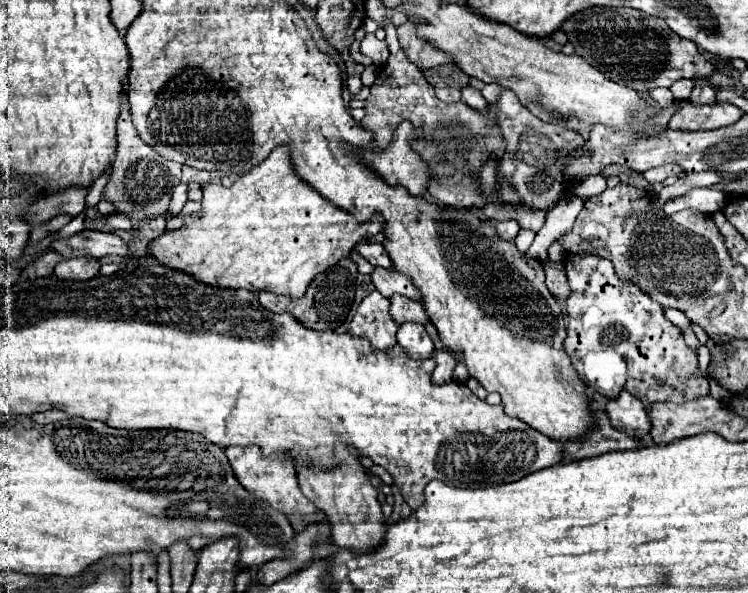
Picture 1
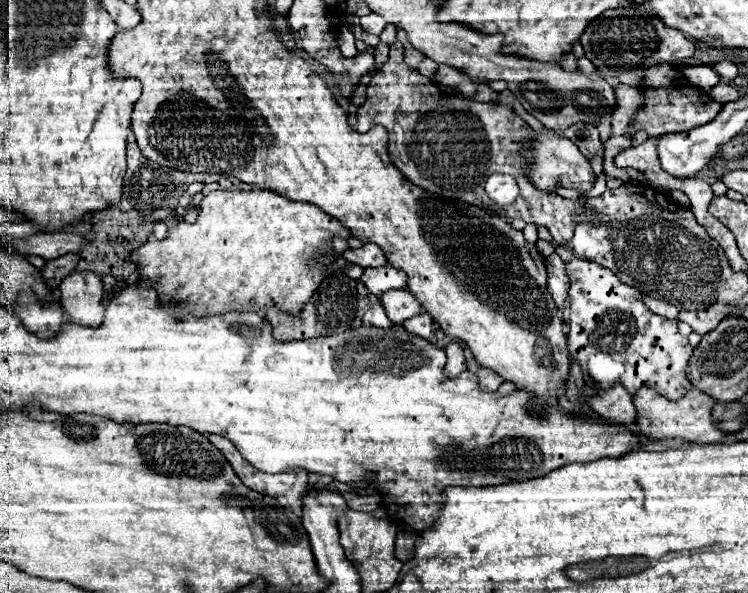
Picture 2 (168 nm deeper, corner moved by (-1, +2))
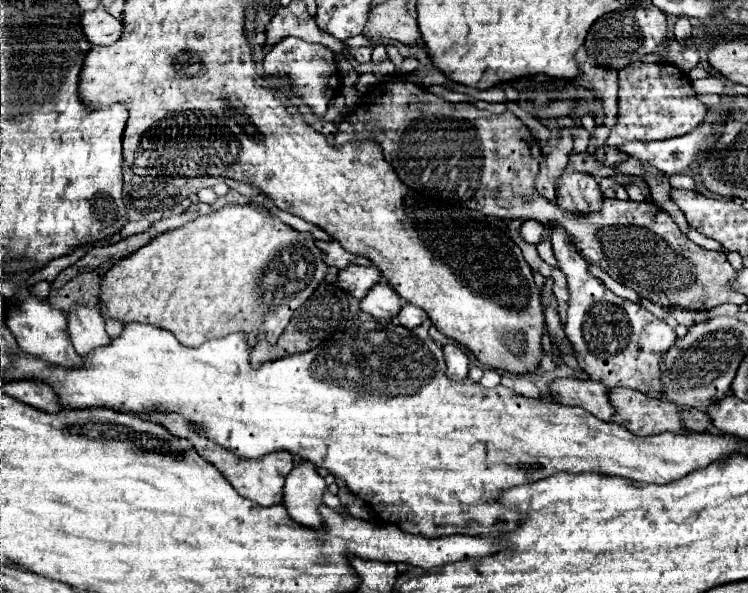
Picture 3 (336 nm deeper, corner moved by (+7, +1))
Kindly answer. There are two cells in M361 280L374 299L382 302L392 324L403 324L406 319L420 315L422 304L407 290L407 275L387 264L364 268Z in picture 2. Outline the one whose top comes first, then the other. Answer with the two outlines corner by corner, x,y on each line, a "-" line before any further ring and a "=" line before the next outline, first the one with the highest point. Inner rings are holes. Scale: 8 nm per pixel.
390,264
364,268
364,274
361,277
374,299
379,299
387,291
407,288
407,275
=
407,288
387,291
378,300
382,302
386,315
395,325
403,324
406,319
420,315
423,310
420,301

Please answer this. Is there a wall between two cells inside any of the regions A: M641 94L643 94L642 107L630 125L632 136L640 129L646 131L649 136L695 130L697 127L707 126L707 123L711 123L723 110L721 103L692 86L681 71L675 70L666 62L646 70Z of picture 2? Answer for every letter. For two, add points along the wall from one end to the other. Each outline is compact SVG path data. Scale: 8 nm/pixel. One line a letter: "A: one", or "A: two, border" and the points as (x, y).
A: one

